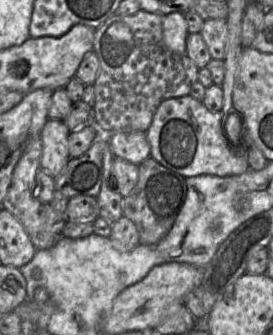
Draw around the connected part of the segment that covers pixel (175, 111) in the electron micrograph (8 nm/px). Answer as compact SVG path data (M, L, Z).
M190 94L163 100L153 115L146 136L150 145L150 157L183 177L202 174L233 176L243 174L249 169L246 157L233 149L238 147L232 144L232 138L227 141L222 133L221 111L211 112L202 101L196 100Z

